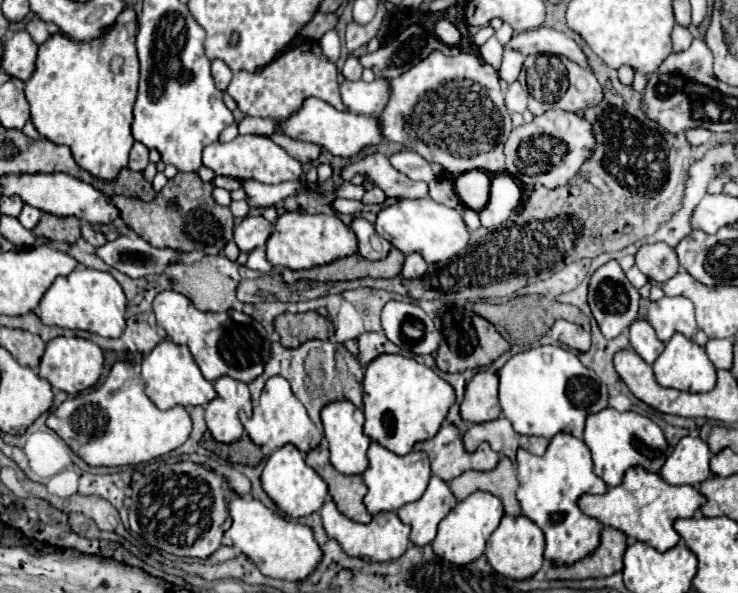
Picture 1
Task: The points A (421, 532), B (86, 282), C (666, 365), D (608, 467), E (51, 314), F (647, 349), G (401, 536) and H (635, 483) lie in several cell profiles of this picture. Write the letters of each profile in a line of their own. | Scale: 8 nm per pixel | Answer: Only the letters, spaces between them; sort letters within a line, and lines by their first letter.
A
B E
C
D
F
G
H

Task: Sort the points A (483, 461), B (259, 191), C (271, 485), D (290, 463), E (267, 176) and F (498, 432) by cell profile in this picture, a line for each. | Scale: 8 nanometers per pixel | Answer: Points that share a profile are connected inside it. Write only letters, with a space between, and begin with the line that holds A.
A
B
C D
E
F

